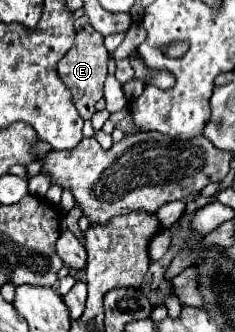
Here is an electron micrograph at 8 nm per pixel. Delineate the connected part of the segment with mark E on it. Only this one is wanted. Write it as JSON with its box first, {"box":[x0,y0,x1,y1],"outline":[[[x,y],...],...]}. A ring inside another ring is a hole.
{"box":[57,16,107,120],"outline":[[[85,16],[75,20],[75,42],[71,50],[65,54],[65,58],[57,64],[59,80],[71,90],[75,108],[83,116],[83,120],[89,120],[95,112],[97,100],[103,98],[103,82],[107,76],[107,50],[103,46],[103,36],[89,24]]]}

